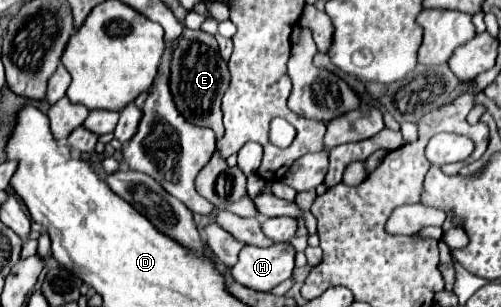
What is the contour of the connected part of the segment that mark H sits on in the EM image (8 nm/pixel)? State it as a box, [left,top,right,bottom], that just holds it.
[233,243,295,291]

